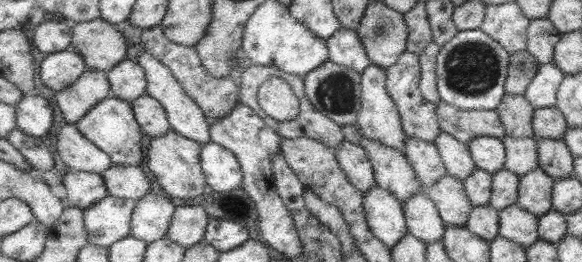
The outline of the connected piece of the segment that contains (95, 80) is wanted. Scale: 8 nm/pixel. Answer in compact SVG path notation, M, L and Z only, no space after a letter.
M88 69L71 87L57 93L58 107L63 117L71 124L76 124L83 119L100 101L112 95L112 84L106 72Z

